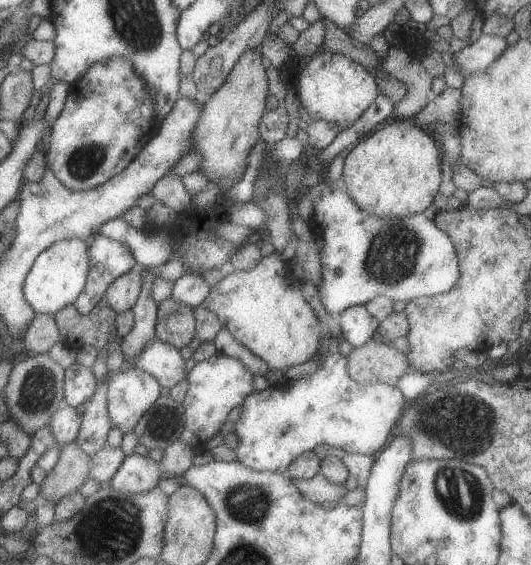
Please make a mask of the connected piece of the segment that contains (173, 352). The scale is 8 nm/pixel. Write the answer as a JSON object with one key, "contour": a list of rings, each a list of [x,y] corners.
{"contour":[[[153,340],[149,348],[135,360],[137,369],[151,372],[157,376],[165,388],[175,388],[187,382],[190,371],[188,360],[185,360],[180,348],[164,340]]]}

